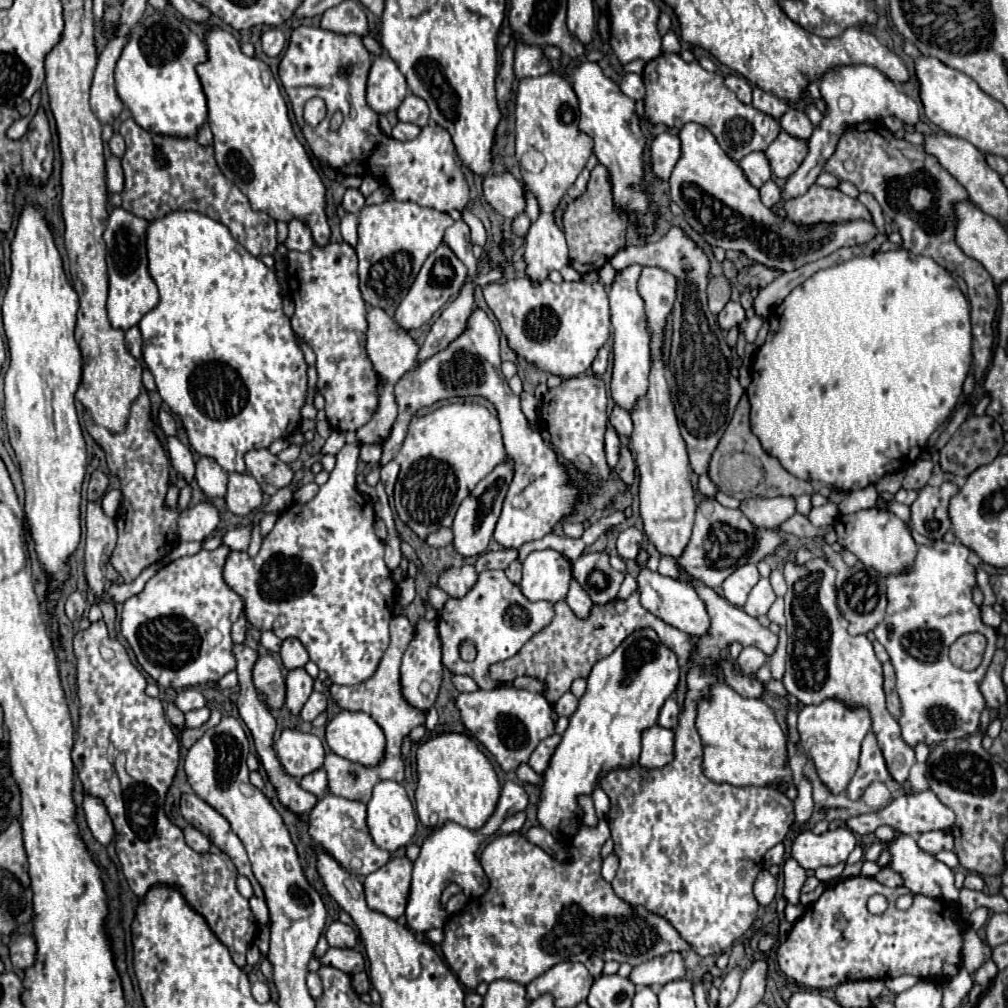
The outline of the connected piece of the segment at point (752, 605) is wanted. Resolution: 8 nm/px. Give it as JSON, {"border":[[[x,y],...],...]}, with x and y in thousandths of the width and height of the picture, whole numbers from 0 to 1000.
{"border":[[[755,574],[743,588],[741,598],[737,600],[737,606],[745,612],[753,612],[753,610],[761,610],[763,602],[767,600],[767,596],[771,594],[763,574]]]}

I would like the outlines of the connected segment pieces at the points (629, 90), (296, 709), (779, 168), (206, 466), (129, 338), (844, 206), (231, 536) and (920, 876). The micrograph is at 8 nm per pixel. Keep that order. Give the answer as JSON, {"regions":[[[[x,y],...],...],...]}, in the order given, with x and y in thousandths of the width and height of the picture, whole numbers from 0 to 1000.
{"regions":[[[[622,72],[616,80],[616,90],[626,96],[628,100],[636,100],[640,96],[640,84],[638,84],[638,78],[636,74],[630,74],[630,72]]],[[[291,664],[287,666],[283,680],[285,680],[283,701],[287,703],[289,709],[297,709],[311,686],[311,674],[305,670],[303,664]]],[[[779,130],[773,132],[773,136],[763,144],[763,148],[759,150],[763,162],[765,162],[765,168],[771,176],[785,176],[793,164],[797,162],[797,158],[801,156],[801,140],[799,138],[793,138],[793,136],[787,136]]],[[[199,453],[193,459],[193,477],[199,483],[199,487],[211,495],[211,493],[221,493],[225,485],[225,473],[227,469],[221,467],[209,453]]],[[[130,324],[124,328],[124,338],[134,356],[140,356],[140,330],[138,324]]],[[[805,184],[801,191],[783,197],[779,201],[781,215],[797,223],[809,223],[811,219],[846,219],[846,217],[864,217],[862,209],[852,201],[836,193],[832,188],[820,188]]],[[[235,523],[231,527],[225,527],[221,531],[221,541],[235,545],[235,547],[243,547],[247,543],[247,535],[249,535],[249,525],[247,523]]],[[[892,828],[882,838],[882,844],[886,848],[882,860],[896,870],[898,880],[902,880],[904,886],[918,888],[922,892],[936,892],[936,868],[943,866],[939,858],[932,856],[926,848],[914,844],[904,828]]]]}

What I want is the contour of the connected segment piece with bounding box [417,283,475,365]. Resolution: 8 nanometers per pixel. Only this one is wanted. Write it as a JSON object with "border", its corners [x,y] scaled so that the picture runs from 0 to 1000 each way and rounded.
{"border":[[[469,281],[461,283],[457,293],[453,295],[453,299],[447,299],[443,303],[443,307],[438,311],[438,314],[430,320],[422,340],[416,346],[414,362],[424,358],[426,354],[430,354],[432,350],[439,348],[447,338],[451,338],[463,326],[463,318],[471,307],[467,287],[469,287]]]}

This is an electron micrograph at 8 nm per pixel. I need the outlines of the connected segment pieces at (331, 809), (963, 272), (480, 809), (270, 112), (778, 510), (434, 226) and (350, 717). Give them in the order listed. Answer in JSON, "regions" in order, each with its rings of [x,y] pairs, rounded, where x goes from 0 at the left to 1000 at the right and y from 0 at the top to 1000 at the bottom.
{"regions":[[[[322,789],[316,793],[316,797],[313,799],[313,803],[307,809],[307,828],[309,834],[313,838],[318,838],[326,848],[330,848],[338,860],[342,860],[344,864],[350,864],[348,854],[350,852],[358,852],[358,862],[352,862],[352,866],[360,872],[366,866],[374,864],[376,860],[380,860],[386,854],[386,846],[376,842],[366,824],[364,824],[364,816],[362,816],[362,799],[358,795],[346,795],[334,789]]],[[[860,120],[854,124],[848,124],[844,128],[840,128],[828,148],[828,152],[824,154],[824,158],[818,162],[818,170],[828,174],[832,180],[842,180],[846,182],[852,189],[860,189],[864,191],[870,201],[874,203],[876,211],[880,215],[884,215],[890,225],[892,231],[896,235],[896,245],[904,251],[912,251],[918,255],[926,255],[934,265],[949,271],[951,275],[957,277],[959,287],[961,287],[961,301],[963,301],[963,320],[965,320],[965,366],[967,366],[967,376],[971,378],[977,372],[977,366],[983,358],[983,344],[985,344],[985,316],[989,311],[989,303],[991,303],[991,295],[989,295],[989,287],[985,277],[981,275],[981,271],[977,269],[977,265],[959,255],[951,243],[947,241],[947,213],[945,213],[945,201],[947,199],[959,199],[959,191],[957,188],[930,162],[930,158],[926,154],[920,154],[916,144],[906,144],[900,142],[898,138],[890,138],[874,120]]],[[[436,727],[414,743],[414,809],[426,820],[428,807],[434,807],[434,816],[451,814],[463,822],[475,822],[489,807],[497,779],[485,751],[473,737],[459,727]]],[[[209,29],[205,35],[205,63],[195,64],[195,74],[199,78],[201,90],[205,94],[207,106],[207,126],[211,130],[211,146],[213,158],[221,174],[231,180],[249,199],[249,205],[255,209],[267,211],[273,219],[287,221],[289,217],[301,219],[311,233],[311,241],[314,245],[322,245],[328,241],[328,225],[322,213],[322,184],[311,166],[303,146],[291,132],[285,102],[277,90],[277,84],[271,78],[267,64],[259,59],[245,57],[239,53],[233,37],[219,29]]],[[[767,493],[767,495],[737,495],[733,505],[747,519],[747,523],[771,525],[779,515],[789,509],[789,495]]],[[[384,197],[366,203],[356,211],[356,241],[352,245],[356,255],[356,287],[360,297],[378,307],[392,307],[406,289],[412,273],[422,257],[438,243],[439,231],[449,223],[443,211],[418,205],[408,199]]],[[[364,707],[332,709],[324,719],[324,739],[336,751],[360,761],[372,761],[382,751],[382,729]]]]}

